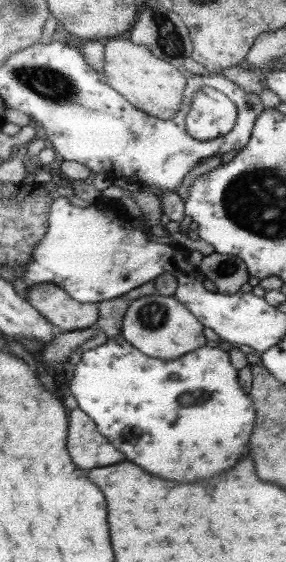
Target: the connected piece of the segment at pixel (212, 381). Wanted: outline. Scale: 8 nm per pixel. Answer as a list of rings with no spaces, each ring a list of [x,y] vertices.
[[[120,334],[110,337],[103,345],[96,346],[95,349],[82,352],[78,365],[70,368],[69,375],[72,379],[70,381],[70,392],[78,401],[78,408],[92,418],[92,422],[96,424],[96,429],[100,430],[99,434],[104,434],[108,438],[108,442],[111,442],[112,446],[116,446],[116,450],[120,450],[126,456],[126,460],[136,462],[138,466],[142,466],[144,470],[148,470],[154,476],[160,476],[166,480],[178,480],[178,482],[192,482],[192,480],[216,476],[222,470],[228,470],[246,452],[246,446],[250,448],[249,439],[256,424],[256,408],[254,408],[249,394],[244,393],[239,386],[237,370],[231,364],[228,352],[223,351],[220,347],[214,348],[207,345],[186,353],[180,358],[172,360],[172,362],[160,360],[160,358],[150,358],[146,354],[142,354]]]

